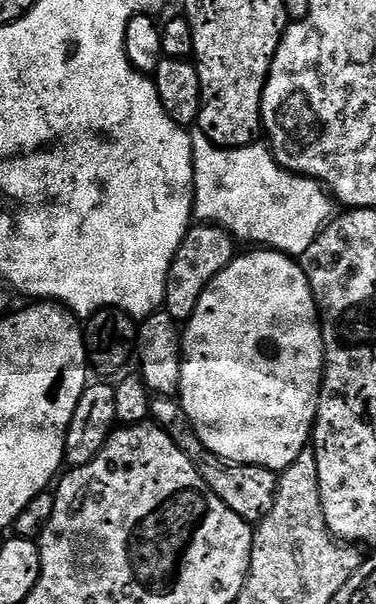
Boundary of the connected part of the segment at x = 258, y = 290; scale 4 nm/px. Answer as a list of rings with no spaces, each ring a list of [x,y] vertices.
[[[251,249],[248,255],[240,254],[226,269],[201,293],[195,306],[195,312],[186,320],[183,336],[183,364],[181,365],[181,385],[177,396],[183,404],[185,413],[201,441],[218,459],[226,459],[228,463],[248,463],[254,467],[268,467],[270,471],[281,472],[308,446],[313,435],[315,414],[319,408],[319,388],[323,381],[323,328],[319,322],[319,313],[315,306],[315,298],[311,292],[309,281],[305,277],[302,266],[292,256],[282,251],[270,249]]]

